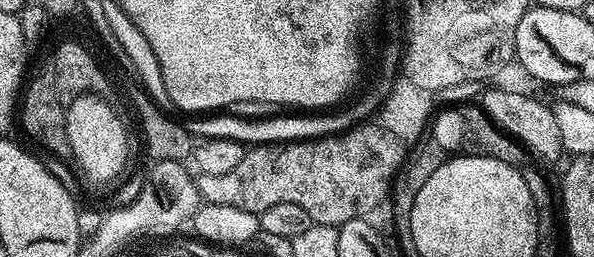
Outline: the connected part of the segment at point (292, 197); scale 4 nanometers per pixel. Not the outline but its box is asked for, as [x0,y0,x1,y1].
[196,122,406,226]

